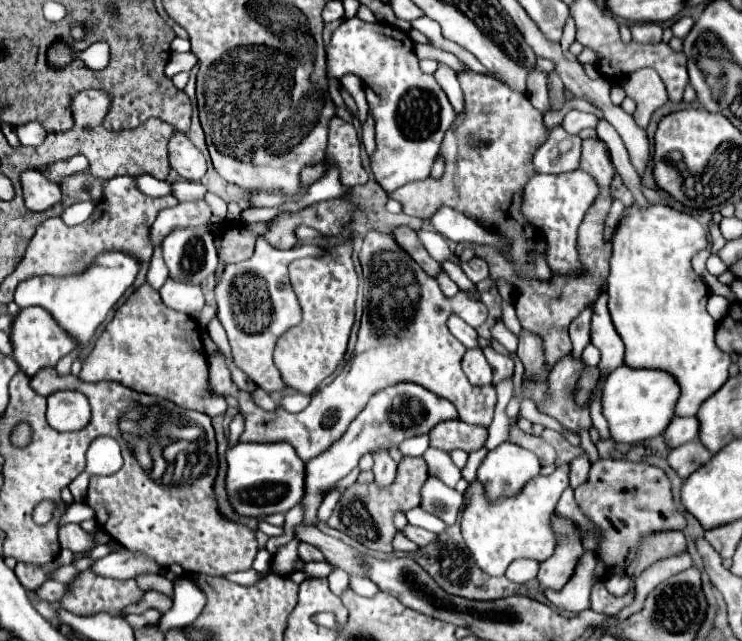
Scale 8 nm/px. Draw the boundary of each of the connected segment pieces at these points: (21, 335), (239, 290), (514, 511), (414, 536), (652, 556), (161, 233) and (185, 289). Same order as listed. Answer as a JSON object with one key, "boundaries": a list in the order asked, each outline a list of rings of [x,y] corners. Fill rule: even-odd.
{"boundaries":[[[[40,306],[24,308],[12,318],[10,340],[14,346],[12,358],[26,376],[34,376],[44,366],[56,366],[56,362],[72,350],[72,340],[68,340],[68,336],[64,336],[60,328],[56,328],[52,316],[48,316],[48,312],[44,312],[44,308]]],[[[260,238],[256,242],[254,256],[238,264],[226,264],[214,288],[218,304],[218,320],[222,322],[228,334],[236,366],[244,370],[262,390],[270,394],[288,390],[288,386],[280,378],[278,368],[272,362],[272,352],[276,340],[288,328],[300,322],[300,306],[298,300],[294,298],[294,290],[288,280],[288,264],[296,258],[306,256],[318,258],[324,256],[324,250],[314,244],[300,244],[292,250],[276,250],[264,238]]],[[[570,464],[558,466],[550,476],[536,476],[530,482],[526,482],[524,488],[516,496],[502,496],[494,502],[488,500],[486,490],[478,480],[470,482],[470,486],[466,490],[468,500],[466,500],[466,506],[462,512],[462,536],[470,548],[476,564],[480,564],[480,568],[484,572],[488,572],[490,576],[502,576],[506,572],[508,564],[516,558],[534,558],[538,562],[550,558],[556,548],[556,536],[550,526],[550,520],[554,516],[554,508],[556,508],[562,492],[568,486],[570,486]]],[[[410,524],[404,528],[404,534],[406,534],[412,542],[416,542],[420,548],[426,546],[426,544],[430,544],[430,542],[436,542],[436,534],[428,532],[428,530],[424,530],[424,528],[410,526]]],[[[660,532],[660,536],[652,536],[652,540],[648,540],[648,544],[644,544],[644,556],[640,556],[640,560],[636,562],[634,572],[630,574],[630,580],[632,580],[632,588],[626,596],[622,596],[622,600],[626,604],[630,604],[634,598],[636,598],[636,590],[634,590],[634,584],[636,584],[636,578],[648,568],[652,566],[654,562],[662,560],[662,558],[670,558],[670,556],[678,556],[678,554],[684,554],[686,552],[686,538],[682,532]]],[[[204,200],[200,202],[180,202],[174,208],[162,210],[156,218],[156,222],[150,228],[150,240],[152,246],[160,246],[162,240],[174,230],[174,228],[192,228],[192,226],[202,226],[212,218],[210,208],[206,206]]],[[[168,278],[166,284],[160,288],[160,296],[168,308],[184,314],[196,314],[204,308],[204,294],[200,286],[194,284],[176,284]]]]}

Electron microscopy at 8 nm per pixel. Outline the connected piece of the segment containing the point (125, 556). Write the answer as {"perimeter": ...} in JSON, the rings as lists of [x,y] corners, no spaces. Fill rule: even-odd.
{"perimeter":[[[128,550],[112,552],[100,560],[94,560],[94,564],[90,566],[90,570],[98,576],[110,578],[134,578],[136,572],[140,572],[140,568],[144,568],[144,572],[150,572],[154,570],[154,564],[150,560],[140,560],[140,556]]]}

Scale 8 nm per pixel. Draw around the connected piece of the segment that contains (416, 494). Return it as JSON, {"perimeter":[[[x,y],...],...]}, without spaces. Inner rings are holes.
{"perimeter":[[[402,456],[402,460],[398,462],[396,480],[390,486],[378,486],[376,482],[370,482],[370,484],[354,482],[348,490],[344,490],[340,502],[336,504],[336,508],[328,520],[328,526],[348,534],[350,538],[362,542],[370,550],[380,550],[380,552],[390,554],[390,552],[394,552],[394,548],[392,548],[392,538],[396,532],[394,514],[408,512],[408,510],[420,506],[420,490],[422,490],[428,476],[427,464],[423,457]],[[364,510],[372,518],[378,538],[364,538]]]}

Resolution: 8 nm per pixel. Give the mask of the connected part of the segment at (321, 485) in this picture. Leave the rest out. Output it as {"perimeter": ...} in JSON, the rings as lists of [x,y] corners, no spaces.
{"perimeter":[[[400,382],[392,384],[380,392],[376,392],[366,408],[354,418],[354,422],[348,426],[344,436],[336,440],[326,452],[306,462],[306,478],[304,478],[304,496],[300,500],[304,508],[302,524],[314,526],[316,524],[316,512],[324,500],[324,494],[342,480],[348,472],[352,472],[358,466],[358,460],[366,452],[374,452],[376,448],[388,450],[390,446],[398,446],[404,438],[416,436],[416,434],[428,434],[430,428],[434,428],[440,420],[458,418],[456,408],[446,400],[436,396],[434,392],[426,390],[420,384],[414,382]]]}

